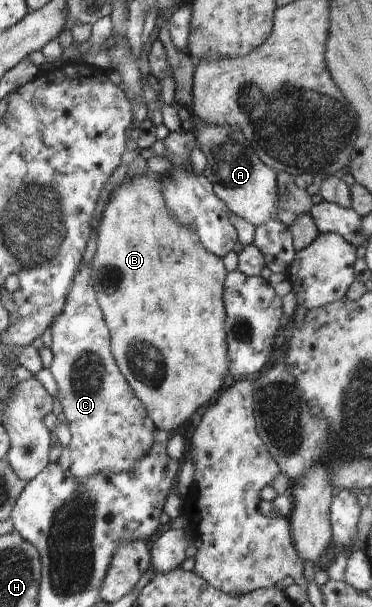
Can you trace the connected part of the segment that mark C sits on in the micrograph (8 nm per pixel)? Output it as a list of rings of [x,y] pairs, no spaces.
[[[93,263],[90,266],[84,266],[84,269],[76,275],[75,285],[68,297],[68,304],[52,328],[53,346],[51,350],[54,359],[49,368],[59,386],[57,398],[63,405],[72,432],[72,440],[63,449],[58,462],[68,474],[72,474],[78,480],[86,480],[96,474],[110,474],[110,472],[120,474],[120,472],[136,470],[136,466],[154,448],[158,427],[146,404],[140,400],[131,382],[127,379],[127,375],[120,370],[112,348],[112,329],[108,326],[108,319],[98,298],[92,268]]]

